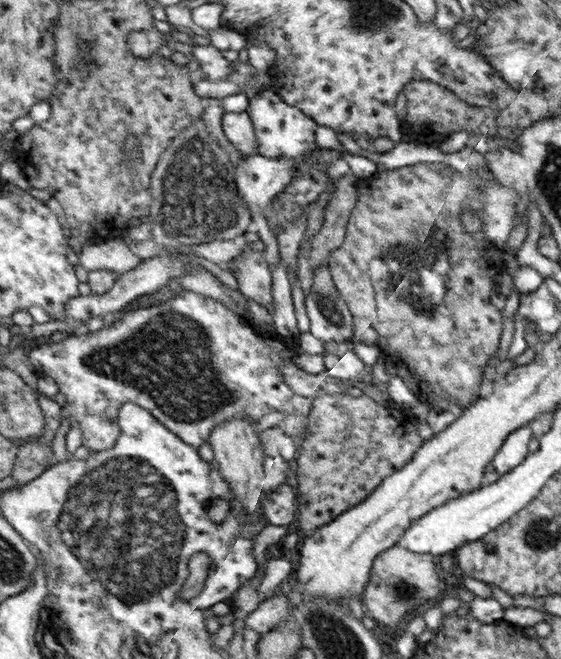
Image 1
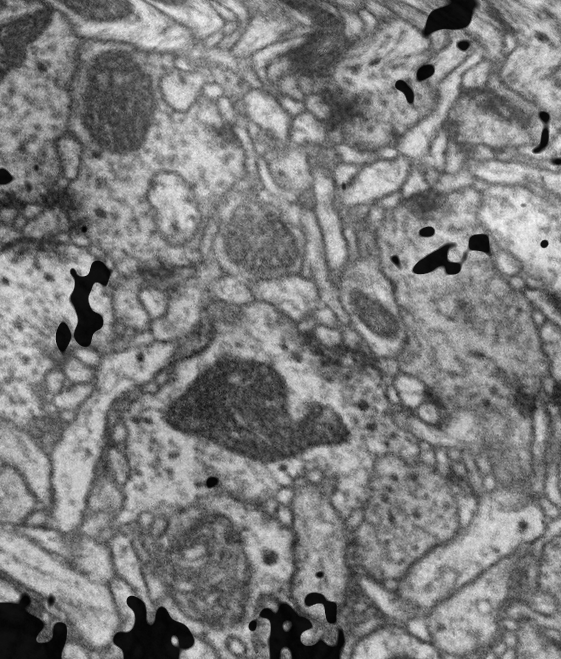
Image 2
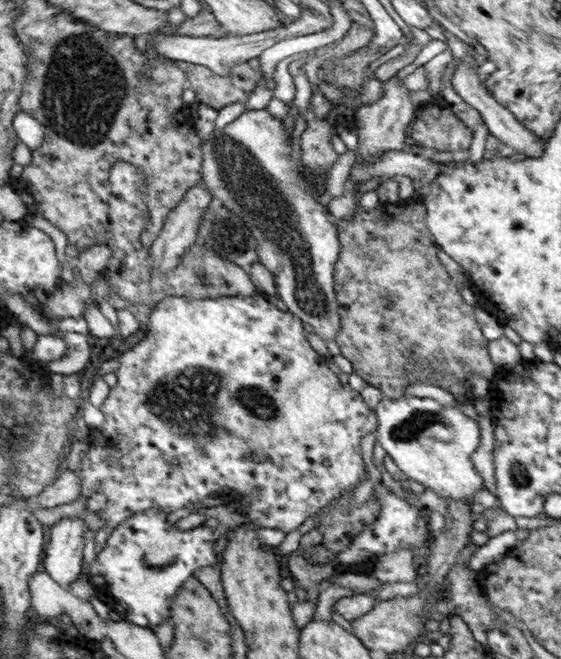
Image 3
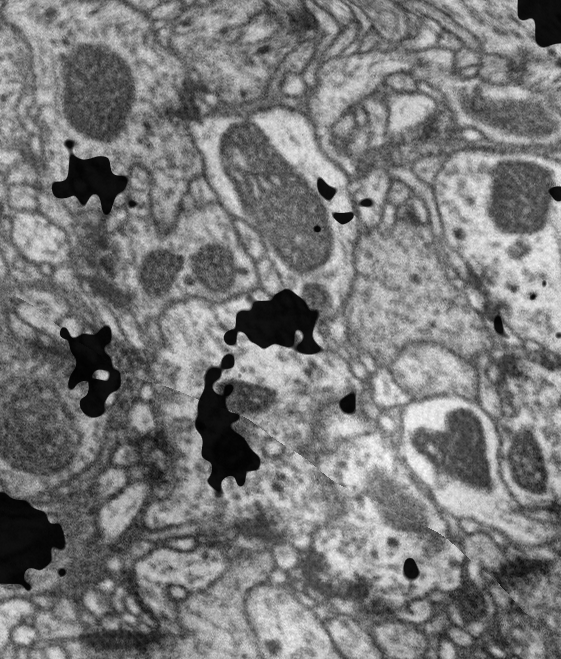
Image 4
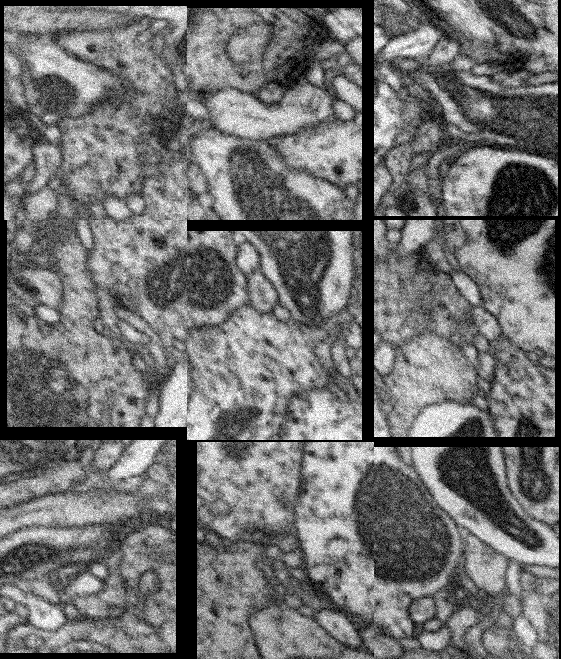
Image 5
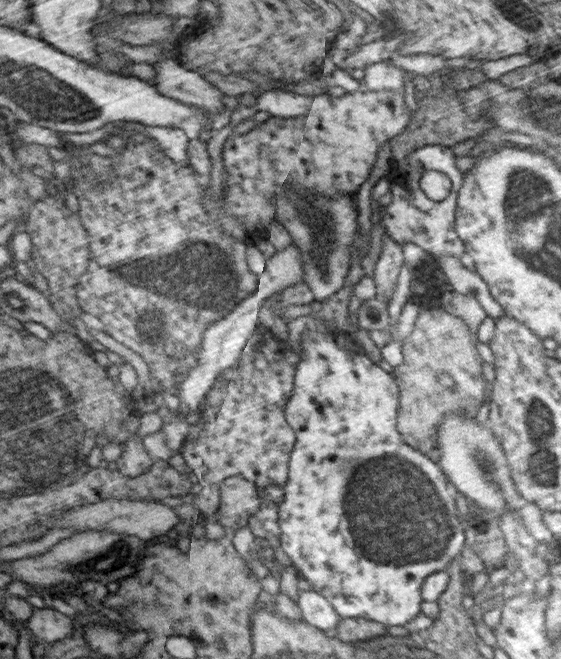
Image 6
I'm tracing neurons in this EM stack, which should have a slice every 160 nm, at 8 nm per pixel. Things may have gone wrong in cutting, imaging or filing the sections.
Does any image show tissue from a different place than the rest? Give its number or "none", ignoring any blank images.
none

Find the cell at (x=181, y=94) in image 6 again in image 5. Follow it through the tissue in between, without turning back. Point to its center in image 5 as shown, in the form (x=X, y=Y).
(x=241, y=114)

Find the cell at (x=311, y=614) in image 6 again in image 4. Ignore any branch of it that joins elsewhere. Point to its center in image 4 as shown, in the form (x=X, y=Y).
(x=356, y=644)

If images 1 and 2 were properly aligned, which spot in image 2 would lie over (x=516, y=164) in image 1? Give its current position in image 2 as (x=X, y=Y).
(x=549, y=199)

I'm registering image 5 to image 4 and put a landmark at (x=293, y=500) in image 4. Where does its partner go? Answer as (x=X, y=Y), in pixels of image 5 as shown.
(x=294, y=496)

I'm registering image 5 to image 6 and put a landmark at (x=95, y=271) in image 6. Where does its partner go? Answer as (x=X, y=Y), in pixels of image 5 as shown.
(x=103, y=248)

